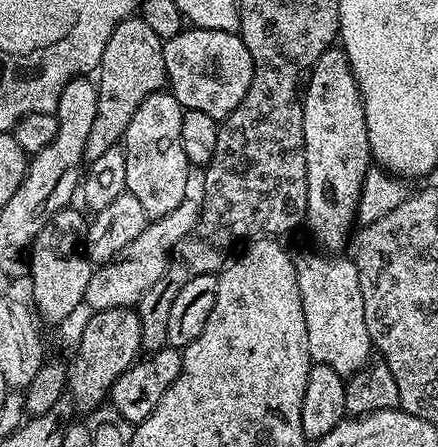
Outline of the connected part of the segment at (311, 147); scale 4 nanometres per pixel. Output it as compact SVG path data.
M330 46L326 52L319 54L319 58L313 65L309 76L309 85L304 85L303 99L301 109L303 110L303 142L305 143L305 169L307 170L307 210L303 221L304 227L309 227L309 236L318 244L320 251L325 254L337 254L342 251L341 247L345 243L350 243L351 233L354 231L353 224L357 220L357 205L361 202L361 191L365 185L365 178L369 174L371 167L371 153L369 151L369 139L367 138L367 118L363 110L363 102L361 101L361 91L357 89L357 83L353 77L353 71L349 65L349 59L345 53L345 49L340 46Z

